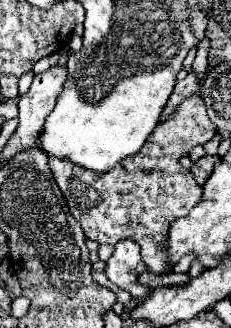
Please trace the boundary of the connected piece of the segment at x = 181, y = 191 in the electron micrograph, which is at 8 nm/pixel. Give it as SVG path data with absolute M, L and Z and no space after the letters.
M195 94L185 98L168 120L157 125L143 150L119 162L111 172L97 174L79 168L69 160L55 160L55 156L47 158L53 178L67 198L69 210L81 224L85 236L97 244L117 244L125 238L135 240L141 246L141 258L147 270L163 274L171 270L165 262L165 236L169 224L179 216L187 216L203 194L201 186L179 160L181 156L187 156L191 148L207 144L215 132L215 124L209 120L201 96Z

